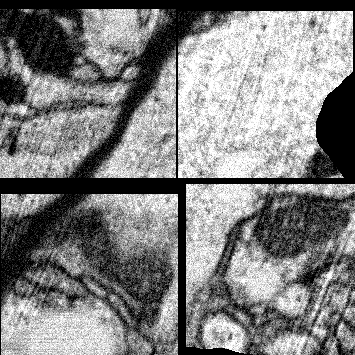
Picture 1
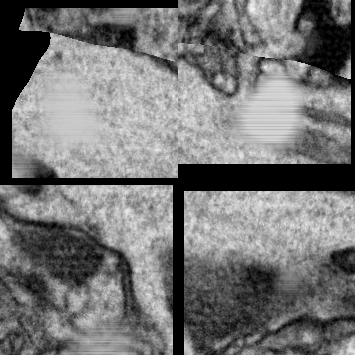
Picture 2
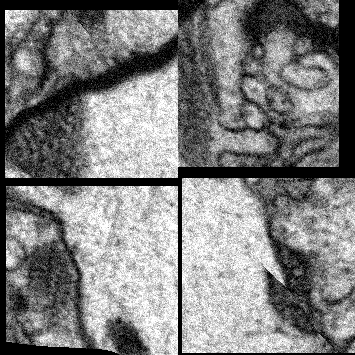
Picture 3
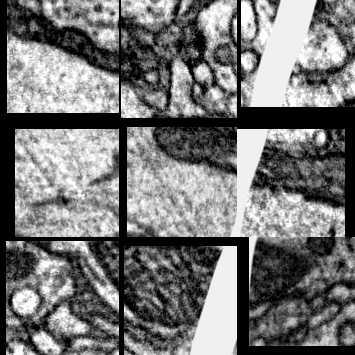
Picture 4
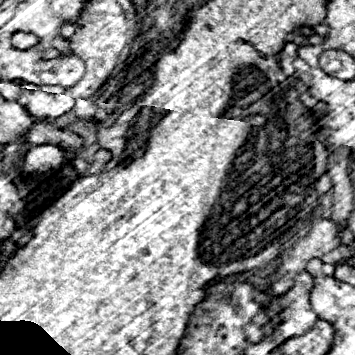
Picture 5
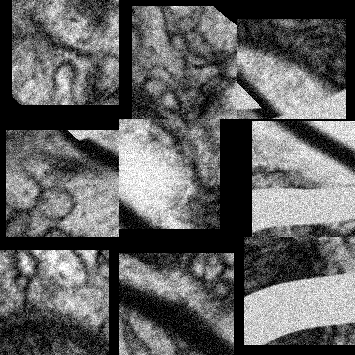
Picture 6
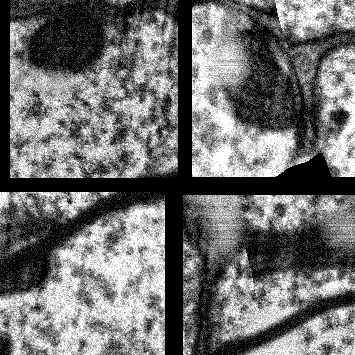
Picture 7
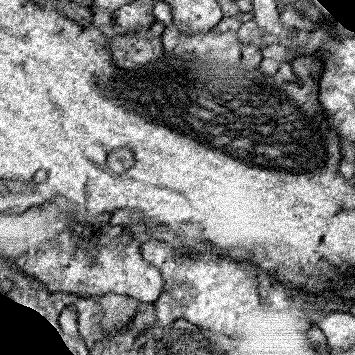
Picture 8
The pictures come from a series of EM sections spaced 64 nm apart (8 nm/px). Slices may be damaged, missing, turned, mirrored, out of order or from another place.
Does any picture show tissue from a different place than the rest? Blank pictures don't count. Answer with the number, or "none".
7

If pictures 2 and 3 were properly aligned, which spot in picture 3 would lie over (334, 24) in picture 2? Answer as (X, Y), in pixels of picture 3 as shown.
(301, 16)

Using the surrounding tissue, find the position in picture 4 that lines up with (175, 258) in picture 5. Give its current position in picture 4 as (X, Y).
(91, 213)

